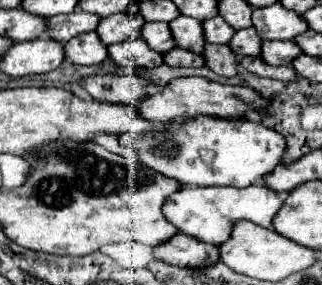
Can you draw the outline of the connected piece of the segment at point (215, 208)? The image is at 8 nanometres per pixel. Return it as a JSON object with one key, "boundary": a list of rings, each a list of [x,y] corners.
{"boundary":[[[184,186],[178,194],[174,192],[170,196],[162,212],[166,220],[170,220],[182,234],[220,246],[230,238],[230,232],[238,220],[250,220],[262,228],[270,228],[282,204],[284,204],[284,198],[266,186],[250,186],[244,190],[218,188],[218,186],[210,186],[210,188]]]}

